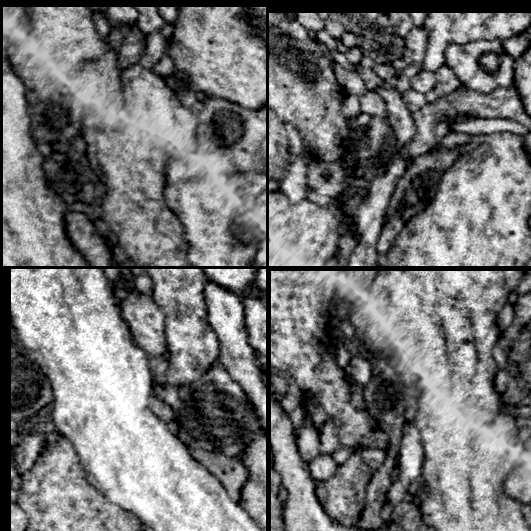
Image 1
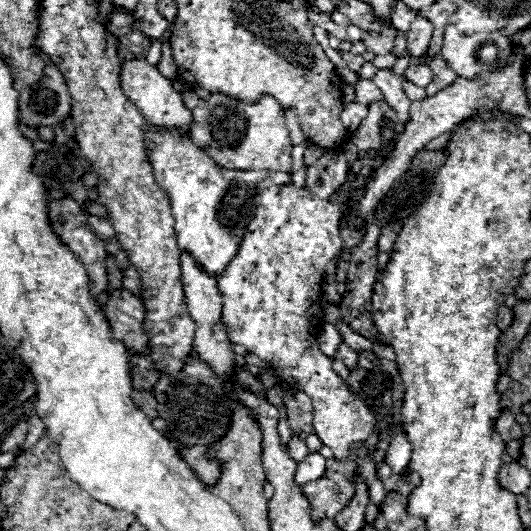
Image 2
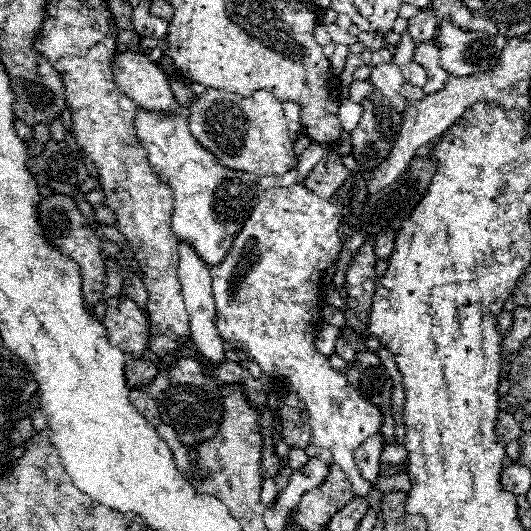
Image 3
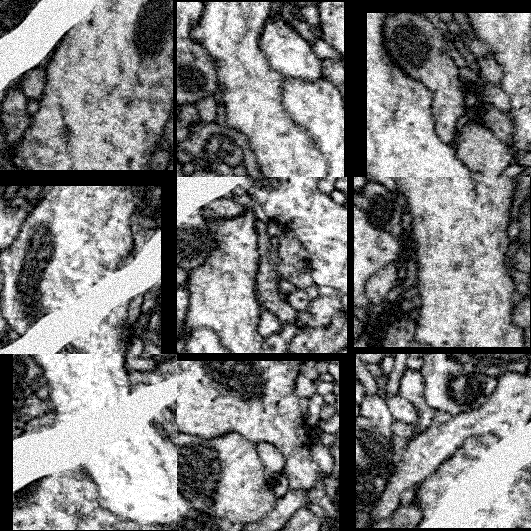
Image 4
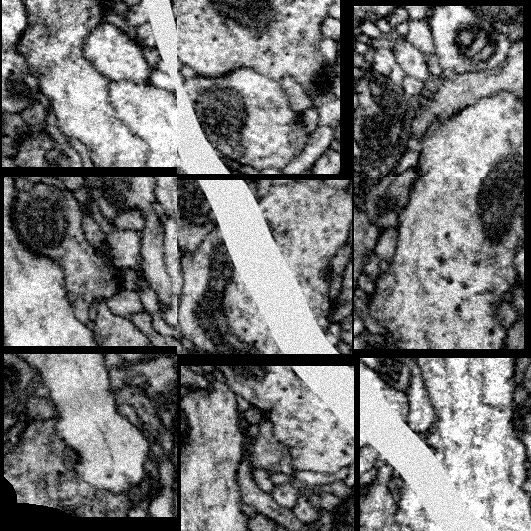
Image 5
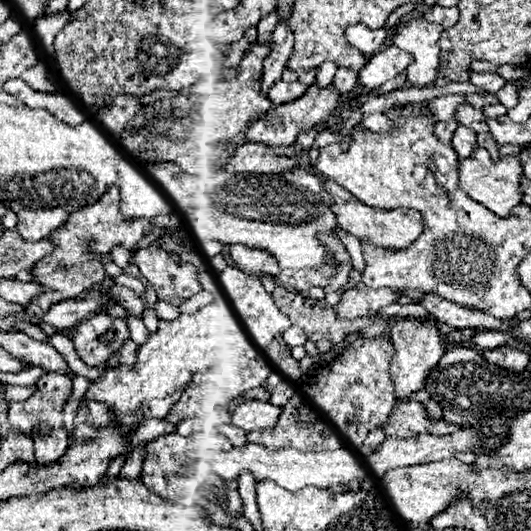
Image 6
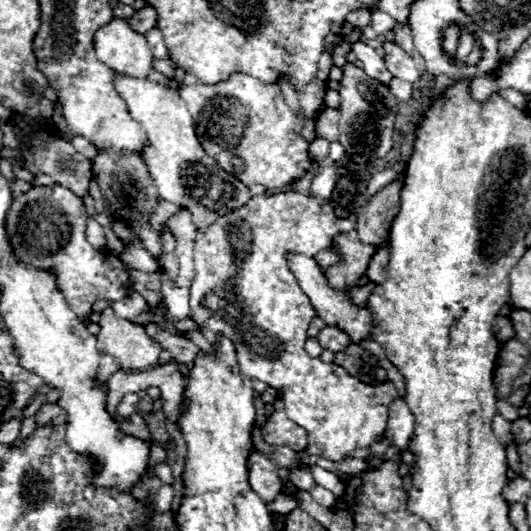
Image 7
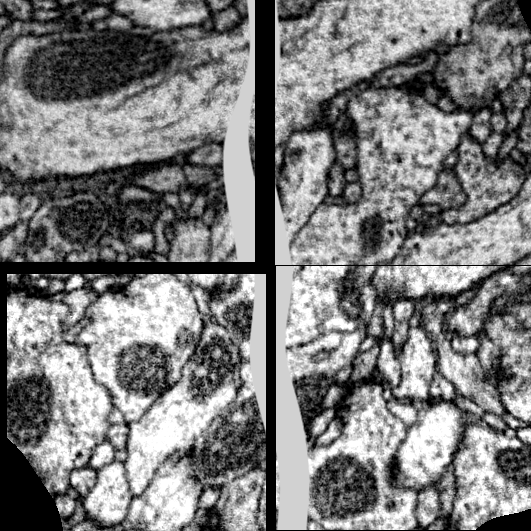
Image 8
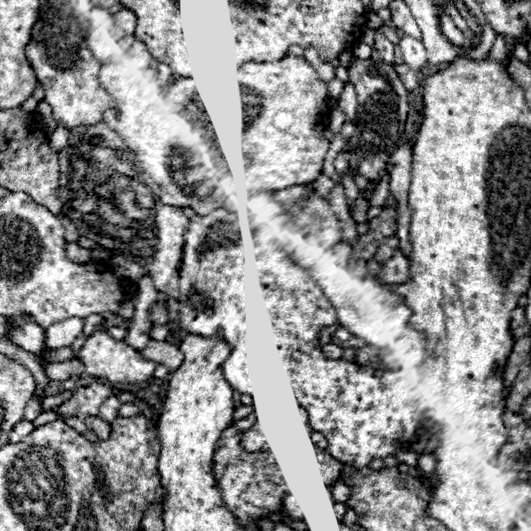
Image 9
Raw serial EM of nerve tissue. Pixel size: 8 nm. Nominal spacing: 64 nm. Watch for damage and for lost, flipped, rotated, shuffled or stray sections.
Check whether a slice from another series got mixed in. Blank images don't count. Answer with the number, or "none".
6

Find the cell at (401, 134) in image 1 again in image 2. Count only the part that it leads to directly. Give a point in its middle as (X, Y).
(391, 85)

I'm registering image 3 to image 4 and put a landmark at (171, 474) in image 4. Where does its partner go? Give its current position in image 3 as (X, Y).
(146, 457)

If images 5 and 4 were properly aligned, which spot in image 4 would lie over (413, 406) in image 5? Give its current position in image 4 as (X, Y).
(404, 245)

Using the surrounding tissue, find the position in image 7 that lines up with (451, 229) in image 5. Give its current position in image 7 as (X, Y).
(450, 240)

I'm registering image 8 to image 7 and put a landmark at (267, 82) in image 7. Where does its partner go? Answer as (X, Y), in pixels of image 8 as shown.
(88, 341)

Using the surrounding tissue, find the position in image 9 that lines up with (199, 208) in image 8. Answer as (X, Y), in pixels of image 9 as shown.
(350, 237)

